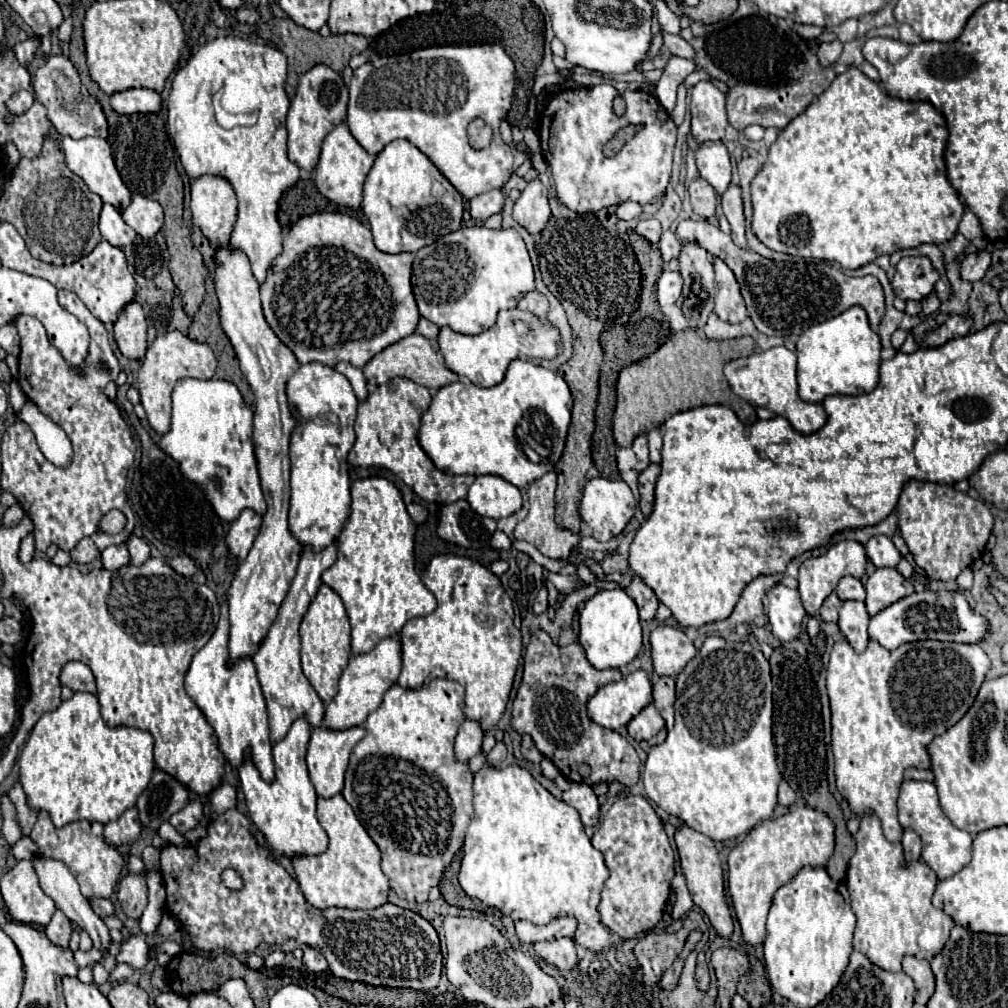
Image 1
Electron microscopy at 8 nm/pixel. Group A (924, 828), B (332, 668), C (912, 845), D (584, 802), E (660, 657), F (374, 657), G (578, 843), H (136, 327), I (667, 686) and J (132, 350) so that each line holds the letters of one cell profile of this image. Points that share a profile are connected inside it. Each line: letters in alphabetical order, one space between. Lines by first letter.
A
B
C
D
E
F
G
H J
I

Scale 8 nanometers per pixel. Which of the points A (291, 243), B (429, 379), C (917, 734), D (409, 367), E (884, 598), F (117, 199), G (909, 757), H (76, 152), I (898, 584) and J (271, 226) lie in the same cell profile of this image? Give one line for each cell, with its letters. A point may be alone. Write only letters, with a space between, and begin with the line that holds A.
A
B D
C G
E I
F H
J

